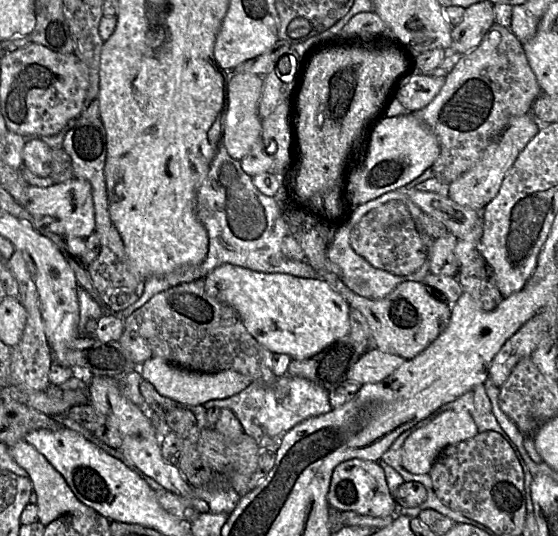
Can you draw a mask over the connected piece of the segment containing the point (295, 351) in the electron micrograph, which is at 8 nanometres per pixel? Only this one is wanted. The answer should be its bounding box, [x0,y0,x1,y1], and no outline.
[204,264,350,359]

